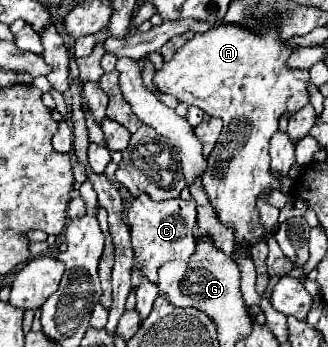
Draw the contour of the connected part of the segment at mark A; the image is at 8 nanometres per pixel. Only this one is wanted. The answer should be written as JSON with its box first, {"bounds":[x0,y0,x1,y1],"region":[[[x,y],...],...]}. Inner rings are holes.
{"bounds":[155,24,309,244],"region":[[[219,24],[203,34],[195,34],[185,46],[177,50],[173,60],[165,62],[165,66],[155,74],[155,86],[161,92],[169,92],[177,100],[199,106],[205,114],[223,120],[227,140],[219,140],[209,154],[209,166],[203,174],[203,186],[219,218],[225,224],[233,226],[233,230],[237,232],[237,242],[247,240],[249,244],[255,244],[263,238],[261,224],[257,222],[255,200],[263,190],[275,186],[277,182],[271,176],[269,168],[269,140],[277,132],[277,120],[283,114],[293,114],[309,104],[309,72],[287,66],[287,58],[297,48],[301,46],[289,46],[287,40],[279,40],[277,28],[269,32],[257,32],[241,24]]]}

